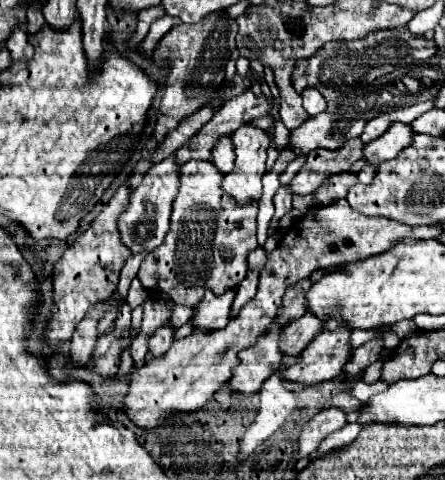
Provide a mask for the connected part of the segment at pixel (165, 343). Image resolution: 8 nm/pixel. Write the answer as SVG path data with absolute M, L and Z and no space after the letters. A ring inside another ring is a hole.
M161 326L149 338L149 354L161 356L163 352L169 350L171 344L173 344L173 330L169 326Z

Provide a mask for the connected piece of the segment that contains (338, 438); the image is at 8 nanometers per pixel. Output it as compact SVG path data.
M355 422L355 424L345 424L341 430L329 434L329 436L321 442L317 454L329 454L329 452L333 452L333 450L345 448L347 444L351 444L351 442L357 438L359 430L361 430L361 424L357 424L357 422Z

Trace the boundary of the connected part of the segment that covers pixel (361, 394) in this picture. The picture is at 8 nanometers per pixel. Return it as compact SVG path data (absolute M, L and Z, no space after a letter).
M360 379L352 388L352 395L362 403L367 402L369 398L375 394L384 392L388 388L388 384L382 380L378 380L373 384L368 384Z

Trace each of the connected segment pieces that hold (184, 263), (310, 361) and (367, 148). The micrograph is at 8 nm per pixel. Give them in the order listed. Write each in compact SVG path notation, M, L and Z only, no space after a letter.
M189 160L179 168L179 192L175 196L171 212L171 228L159 248L147 254L137 278L149 292L161 292L173 300L173 304L183 304L195 308L207 290L221 296L227 288L237 286L247 272L247 254L257 248L257 204L239 208L229 196L219 190L223 174L205 160Z
M319 332L301 352L299 364L285 368L281 378L303 386L337 378L351 356L349 336L351 332Z
M395 122L383 136L377 140L363 144L363 158L367 164L381 164L385 160L395 158L407 144L411 144L413 130L407 124Z

